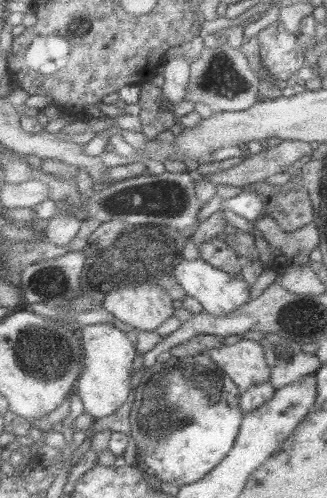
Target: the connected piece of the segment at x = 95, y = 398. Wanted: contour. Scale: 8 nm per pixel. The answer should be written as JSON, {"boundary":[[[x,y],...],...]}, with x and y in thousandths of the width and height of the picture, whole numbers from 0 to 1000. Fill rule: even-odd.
{"boundary":[[[349,647],[300,649],[245,661],[263,703],[260,743],[239,763],[232,789],[248,797],[260,825],[294,839],[352,831],[401,795],[419,695],[391,665],[355,659]]]}

